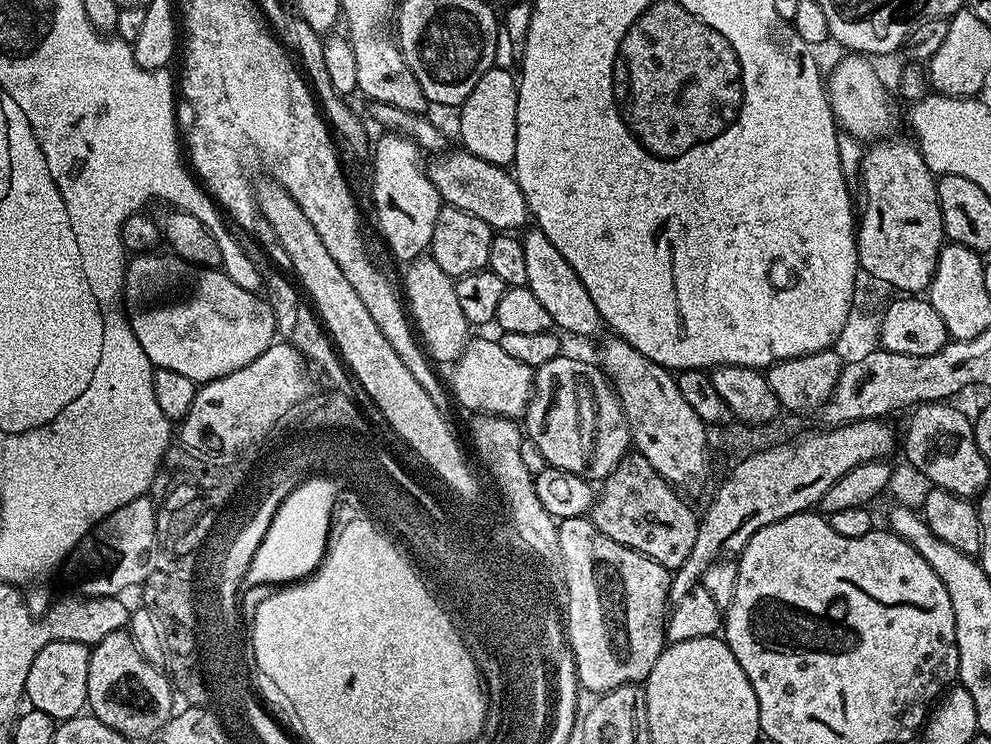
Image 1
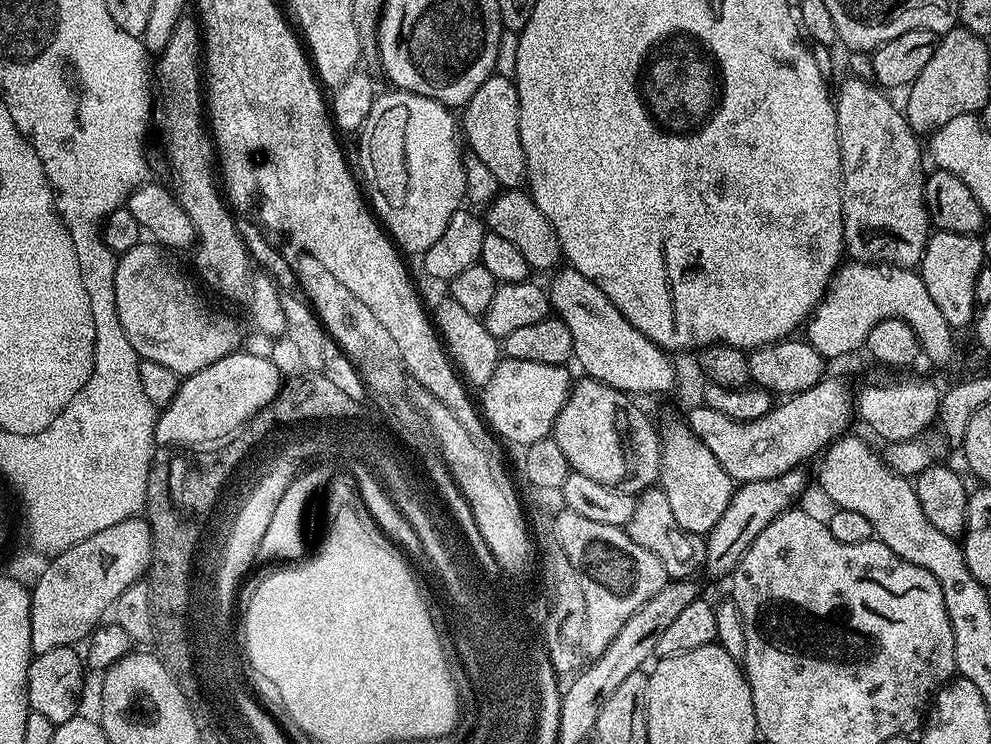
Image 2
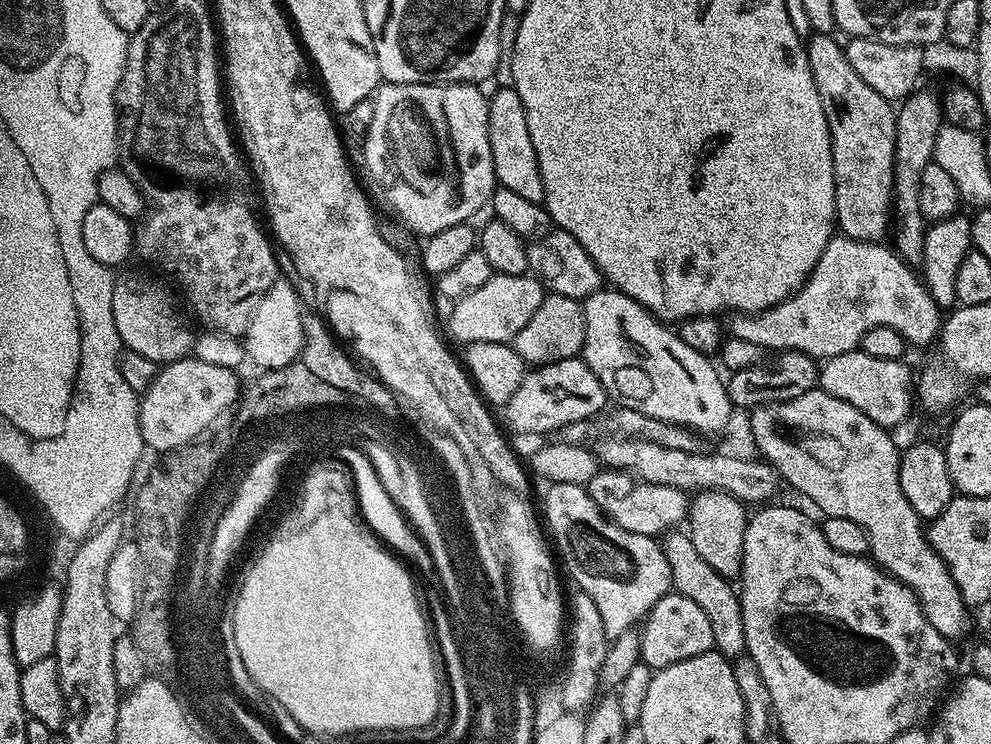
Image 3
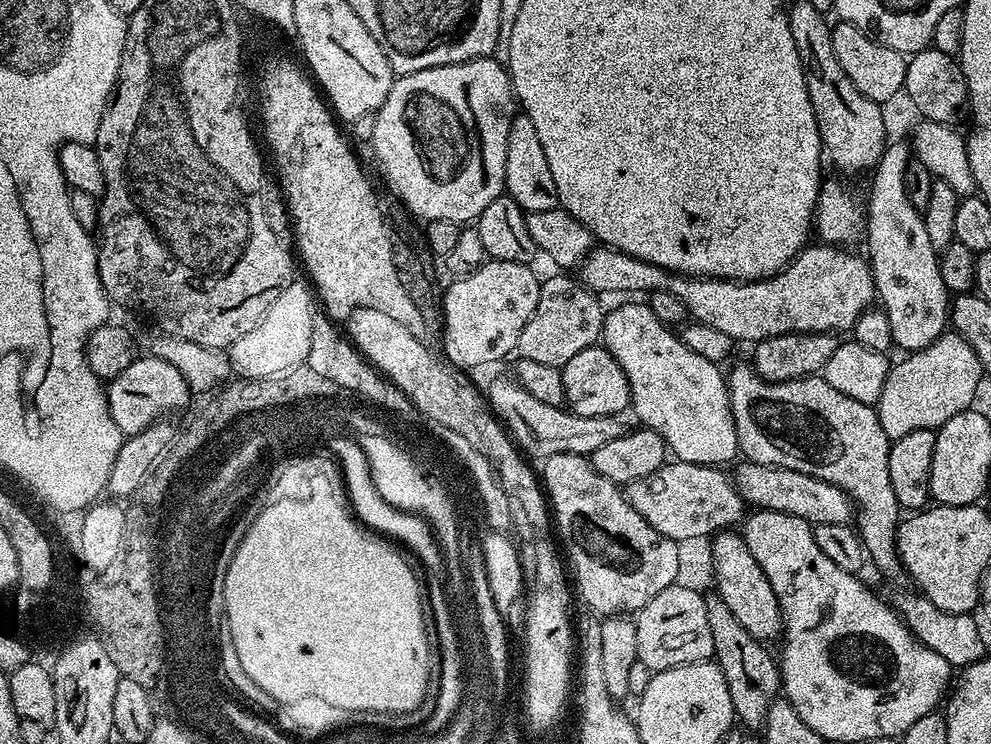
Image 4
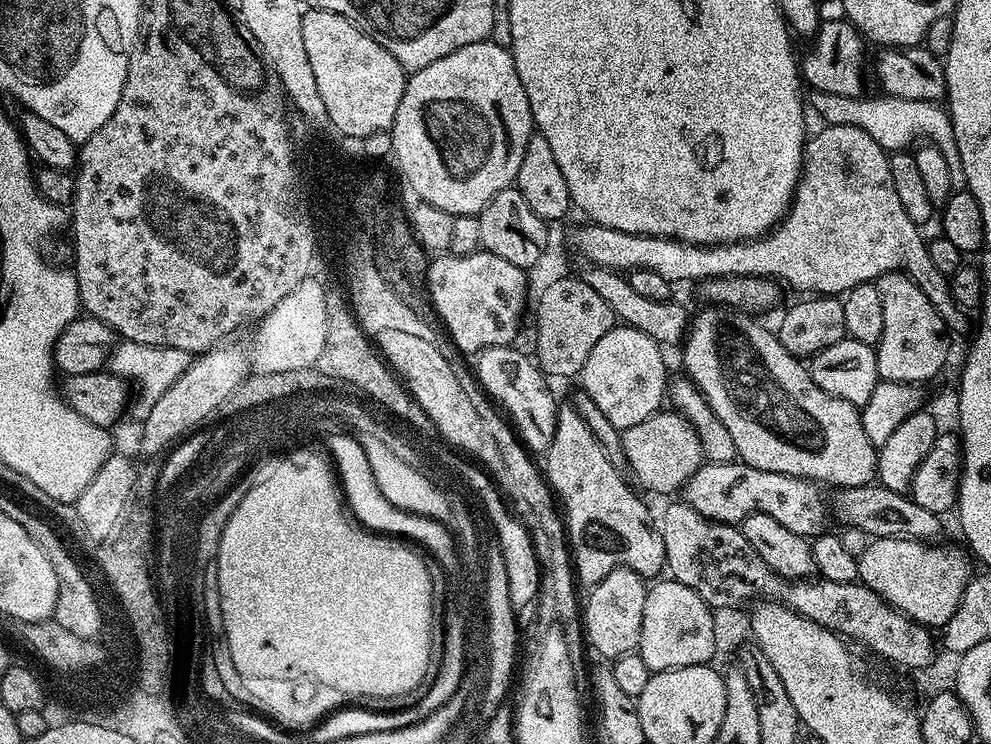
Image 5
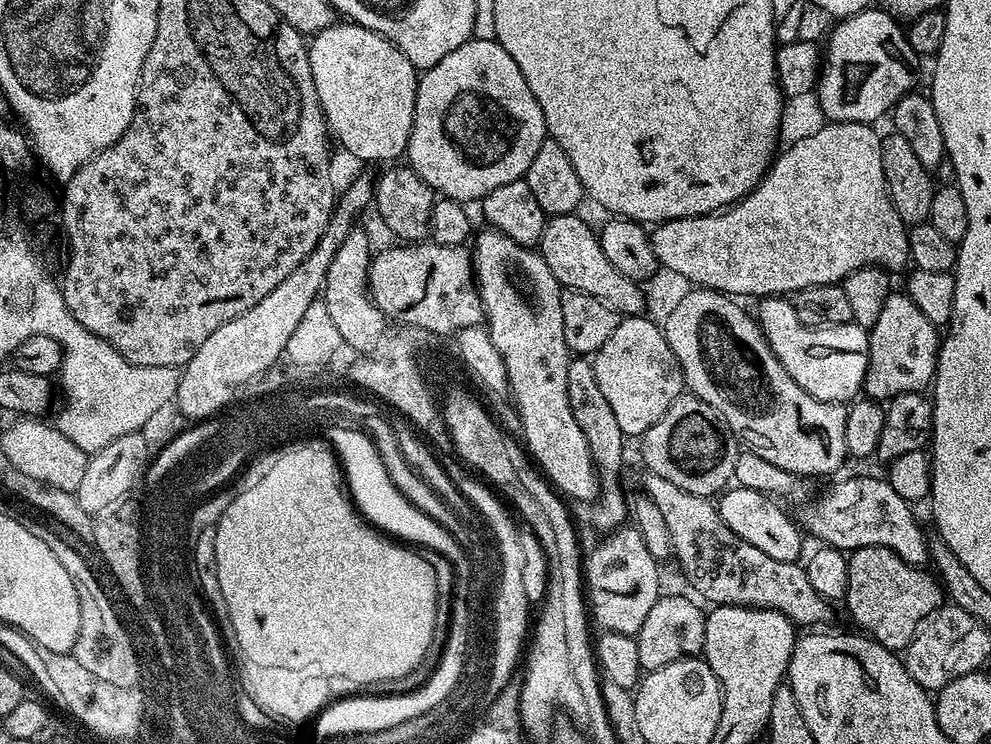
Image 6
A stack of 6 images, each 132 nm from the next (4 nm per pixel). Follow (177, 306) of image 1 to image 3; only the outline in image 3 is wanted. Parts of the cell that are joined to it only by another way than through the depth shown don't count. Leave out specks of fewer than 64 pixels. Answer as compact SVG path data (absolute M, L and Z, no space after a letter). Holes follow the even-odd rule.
M124 276L112 285L114 326L118 326L121 345L134 354L150 358L157 366L185 359L194 348L194 332L180 317L172 296L160 284L144 276Z

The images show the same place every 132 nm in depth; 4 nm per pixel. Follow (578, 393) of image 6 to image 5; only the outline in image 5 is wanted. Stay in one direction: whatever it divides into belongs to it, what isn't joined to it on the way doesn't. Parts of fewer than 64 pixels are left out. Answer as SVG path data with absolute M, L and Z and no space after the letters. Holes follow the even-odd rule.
M570 402L557 407L556 433L543 460L546 479L562 505L566 539L581 585L602 582L616 568L629 568L645 578L659 577L665 571L666 546L657 521L632 493L633 485L620 477L621 469L606 458L590 426L582 422L582 414Z

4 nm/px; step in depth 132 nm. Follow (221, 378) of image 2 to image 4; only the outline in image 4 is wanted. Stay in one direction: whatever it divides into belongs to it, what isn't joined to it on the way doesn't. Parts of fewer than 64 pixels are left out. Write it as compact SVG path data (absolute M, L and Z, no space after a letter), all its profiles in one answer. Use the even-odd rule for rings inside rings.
M140 354L118 378L114 378L106 388L108 394L108 405L114 422L118 422L118 430L125 437L138 434L146 430L151 424L168 418L171 412L180 412L188 404L190 389L186 378L178 374L175 366L170 366L163 356L151 354Z

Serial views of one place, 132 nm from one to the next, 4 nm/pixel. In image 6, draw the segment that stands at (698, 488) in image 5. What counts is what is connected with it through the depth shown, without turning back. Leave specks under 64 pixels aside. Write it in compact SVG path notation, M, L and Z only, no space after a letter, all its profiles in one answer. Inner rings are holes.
M852 476L849 480L840 480L832 484L817 500L812 500L798 515L798 524L805 533L808 532L814 539L820 540L821 545L841 550L855 550L866 546L878 546L898 554L907 564L924 566L930 560L930 540L924 537L916 516L912 513L913 505L901 498L894 491L894 486L888 484L887 479L876 476Z

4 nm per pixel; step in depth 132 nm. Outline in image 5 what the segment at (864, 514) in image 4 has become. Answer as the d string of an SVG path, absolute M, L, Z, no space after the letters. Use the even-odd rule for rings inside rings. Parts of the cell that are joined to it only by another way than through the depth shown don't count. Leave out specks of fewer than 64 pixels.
M704 306L701 307L701 312L691 317L690 320L690 327L688 329L688 334L686 339L683 341L682 349L684 348L684 368L686 371L687 379L691 380L698 391L703 394L706 402L709 404L709 408L713 410L713 414L715 414L722 425L730 432L730 437L733 439L734 446L736 447L736 455L739 457L741 461L745 464L749 464L750 466L754 466L758 470L770 470L771 472L781 472L782 474L786 474L787 476L798 476L802 480L815 480L817 482L825 482L824 480L837 480L837 485L840 488L859 488L861 486L868 486L876 480L876 453L878 451L877 445L874 445L870 442L870 438L866 438L866 430L862 430L862 418L860 417L860 408L857 407L855 404L851 404L850 402L846 402L842 398L838 398L837 396L831 396L829 392L826 390L822 390L819 386L814 382L814 378L812 377L811 371L807 367L804 368L799 359L794 357L788 353L782 346L782 342L780 341L779 335L775 331L772 332L768 328L763 328L762 325L759 324L758 321L755 320L755 315L749 314L747 311L744 310L737 310L735 308L721 308L719 306Z

